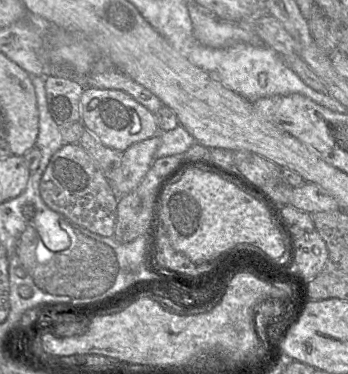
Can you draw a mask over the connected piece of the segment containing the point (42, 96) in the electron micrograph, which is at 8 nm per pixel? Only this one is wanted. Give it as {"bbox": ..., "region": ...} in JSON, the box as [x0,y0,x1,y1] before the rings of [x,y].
{"bbox":[31,76,66,175],"region":[[[31,76],[31,81],[35,89],[39,113],[39,132],[36,147],[41,152],[39,171],[42,171],[41,175],[43,175],[51,157],[66,144],[64,144],[60,134],[60,127],[54,122],[48,111],[44,77]]]}

